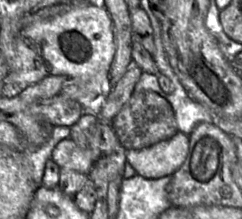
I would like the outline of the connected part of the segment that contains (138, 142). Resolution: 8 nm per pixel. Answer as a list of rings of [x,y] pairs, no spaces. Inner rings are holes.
[[[154,91],[133,92],[112,120],[111,126],[126,150],[150,147],[170,139],[179,131],[171,104]]]

